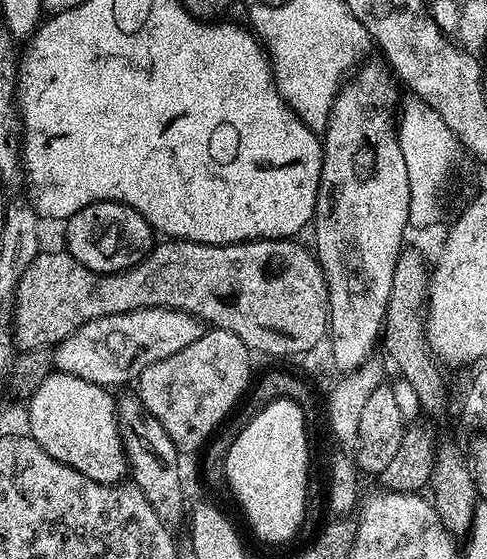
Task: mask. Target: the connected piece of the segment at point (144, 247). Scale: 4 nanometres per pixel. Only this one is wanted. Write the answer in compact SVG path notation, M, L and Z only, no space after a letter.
M98 201L68 217L66 252L95 273L120 273L142 261L153 248L153 230L135 209L119 201Z

